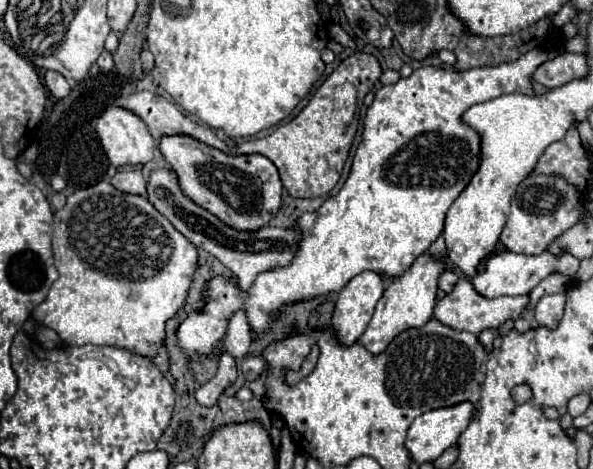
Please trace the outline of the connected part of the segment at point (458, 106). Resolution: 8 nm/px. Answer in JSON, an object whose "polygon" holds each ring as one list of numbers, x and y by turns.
{"polygon":[[535,48,523,54,519,60,505,62,499,66,469,68,463,72,443,70,435,66,419,68,409,78,401,78,397,84,379,88,373,104,367,108,363,140,355,150,347,182,333,198,325,200,325,204,317,212,303,214,301,220,295,224,297,230,301,230,303,234,303,242,299,244,297,256,293,258,291,266,259,274,255,284,247,292,241,292,233,282,227,282,221,276,213,278,209,282,211,288,205,310,187,316,187,320,177,330,177,338,183,350,189,356,217,352,227,330,227,322,231,314,239,308,247,310,251,330,263,334,267,330,269,314,275,312,281,304,339,292,353,276,365,270,373,270,387,276,401,276,441,236,443,220,449,206,465,190,471,176,479,168,481,136,469,124,463,122,463,112,473,104,481,104,503,94,521,92,527,96,535,96,531,76,535,68,539,68,539,64,543,64,545,60,547,52]]}

